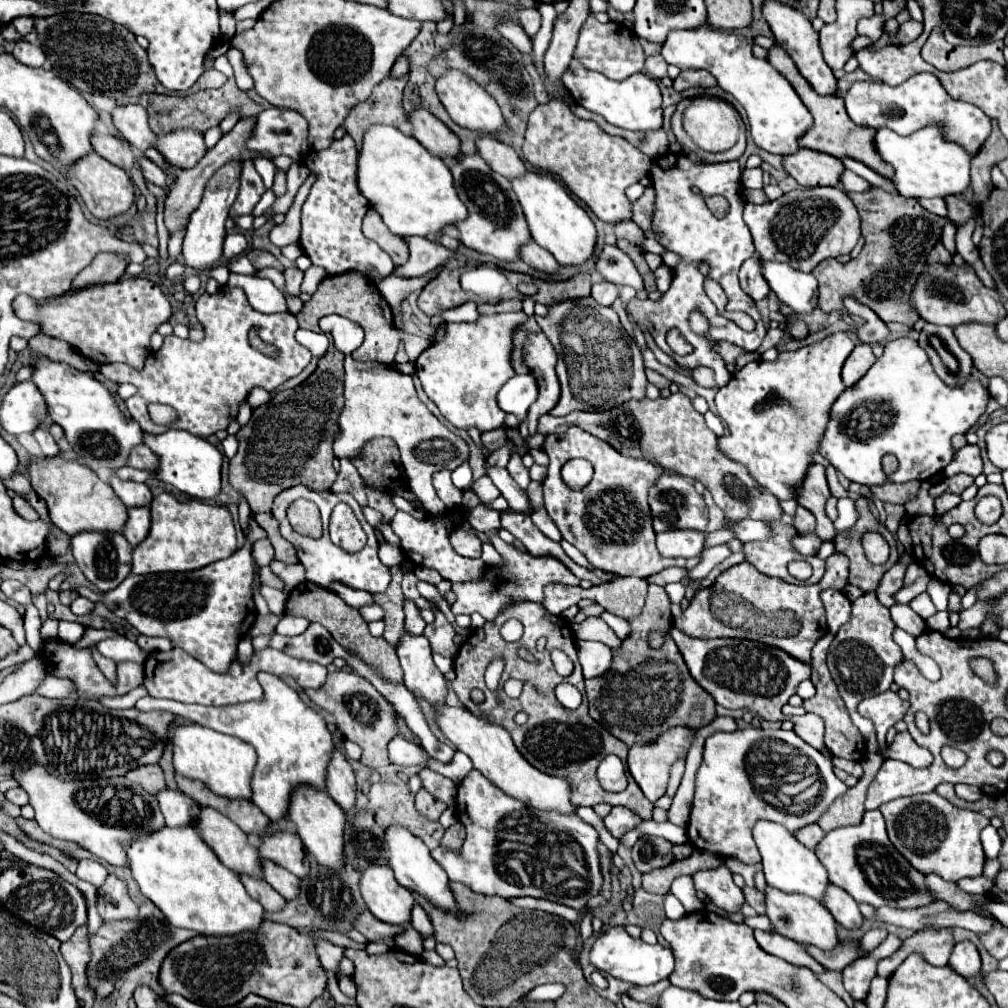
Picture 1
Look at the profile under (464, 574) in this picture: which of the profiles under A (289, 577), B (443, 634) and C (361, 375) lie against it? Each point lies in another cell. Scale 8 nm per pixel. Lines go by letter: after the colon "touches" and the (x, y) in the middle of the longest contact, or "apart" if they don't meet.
A: apart
B: apart
C: touches (438, 513)

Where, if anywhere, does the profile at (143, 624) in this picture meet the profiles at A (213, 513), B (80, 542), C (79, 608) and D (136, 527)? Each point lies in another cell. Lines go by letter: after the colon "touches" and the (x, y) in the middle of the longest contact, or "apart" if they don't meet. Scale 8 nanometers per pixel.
A: touches (185, 570)
B: touches (115, 587)
C: touches (87, 598)
D: apart

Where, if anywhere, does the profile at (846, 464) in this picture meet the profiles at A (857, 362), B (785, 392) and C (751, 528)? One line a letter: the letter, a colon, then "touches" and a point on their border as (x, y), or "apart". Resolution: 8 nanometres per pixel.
A: touches (864, 374)
B: touches (829, 418)
C: apart

